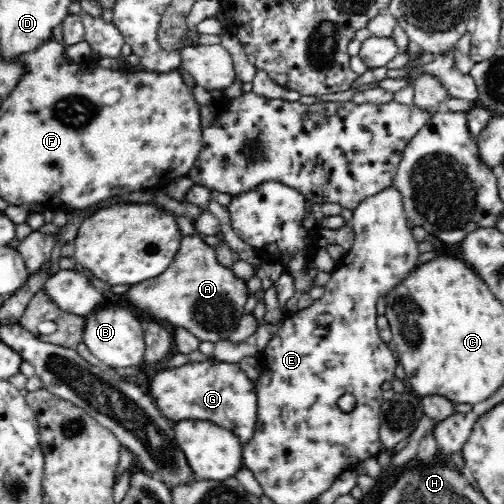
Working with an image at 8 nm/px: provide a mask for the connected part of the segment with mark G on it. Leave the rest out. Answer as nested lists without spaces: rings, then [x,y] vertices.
[[[198,361],[159,371],[147,384],[147,391],[158,410],[171,422],[208,420],[231,430],[242,444],[253,437],[257,425],[255,383],[240,369],[238,363]]]

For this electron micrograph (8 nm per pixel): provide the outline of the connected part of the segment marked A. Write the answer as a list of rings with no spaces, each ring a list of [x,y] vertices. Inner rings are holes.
[[[194,234],[193,236],[183,237],[180,249],[170,263],[170,267],[154,280],[144,280],[144,282],[130,286],[129,291],[124,293],[125,297],[120,303],[124,306],[133,308],[139,316],[145,314],[148,320],[160,318],[166,320],[174,326],[190,331],[196,340],[200,342],[218,343],[230,339],[230,334],[238,328],[240,318],[244,314],[244,306],[248,300],[247,282],[234,275],[231,269],[224,268],[216,259],[216,253],[213,248],[207,246],[203,241],[204,236]]]

